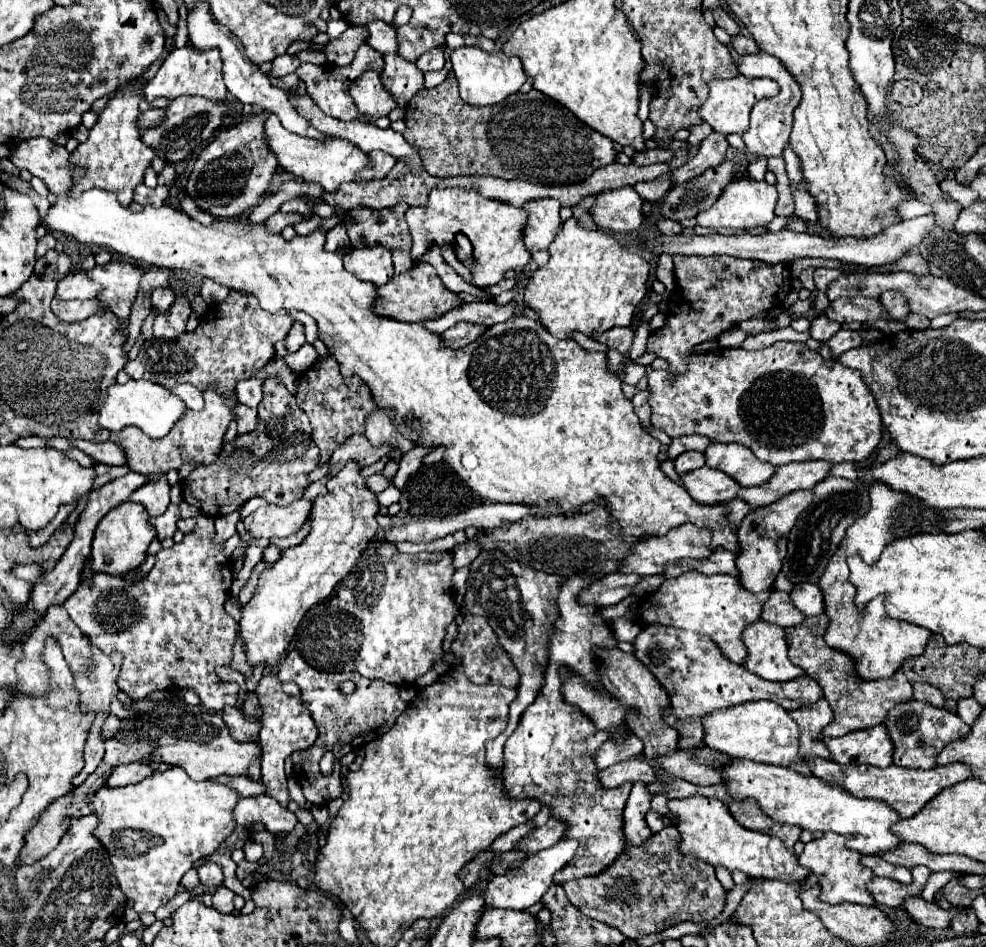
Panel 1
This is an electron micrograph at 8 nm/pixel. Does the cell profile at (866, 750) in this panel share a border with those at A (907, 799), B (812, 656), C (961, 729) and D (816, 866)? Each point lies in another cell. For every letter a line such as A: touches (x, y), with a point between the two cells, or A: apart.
A: touches (860, 764)
B: touches (853, 731)
C: touches (893, 750)
D: apart

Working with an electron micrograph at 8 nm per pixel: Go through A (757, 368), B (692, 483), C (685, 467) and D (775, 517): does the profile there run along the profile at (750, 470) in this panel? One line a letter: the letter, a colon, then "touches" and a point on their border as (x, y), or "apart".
A: touches (750, 449)
B: touches (725, 474)
C: touches (704, 457)
D: apart

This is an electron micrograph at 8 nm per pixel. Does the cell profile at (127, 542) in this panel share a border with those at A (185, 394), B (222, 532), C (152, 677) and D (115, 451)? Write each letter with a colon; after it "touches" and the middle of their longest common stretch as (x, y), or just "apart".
A: apart
B: apart
C: touches (108, 572)
D: apart

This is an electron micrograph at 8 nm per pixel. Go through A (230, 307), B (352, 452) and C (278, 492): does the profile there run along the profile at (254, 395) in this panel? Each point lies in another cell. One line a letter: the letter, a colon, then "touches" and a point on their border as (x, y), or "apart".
A: touches (239, 381)
B: apart
C: touches (262, 395)

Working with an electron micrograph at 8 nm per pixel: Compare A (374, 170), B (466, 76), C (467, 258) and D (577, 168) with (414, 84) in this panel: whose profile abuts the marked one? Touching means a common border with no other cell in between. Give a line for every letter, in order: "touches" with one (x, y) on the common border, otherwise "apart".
A: apart
B: apart
C: apart
D: touches (413, 97)

